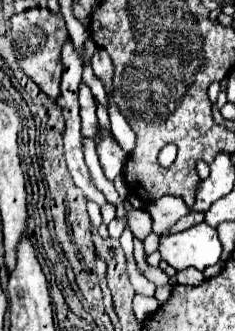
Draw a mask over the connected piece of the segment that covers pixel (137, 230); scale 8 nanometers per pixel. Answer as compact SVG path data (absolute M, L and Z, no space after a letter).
M126 214L126 222L128 222L132 236L138 240L144 240L152 230L150 214Z

